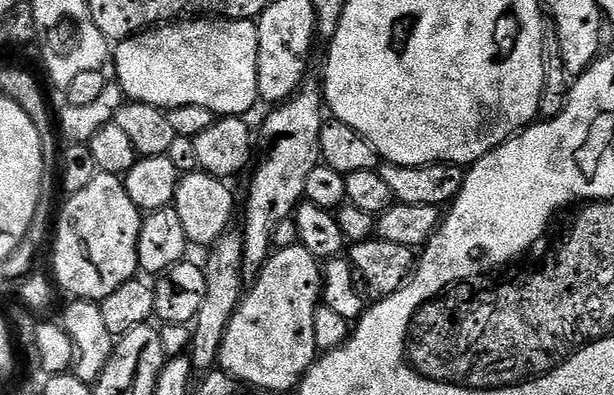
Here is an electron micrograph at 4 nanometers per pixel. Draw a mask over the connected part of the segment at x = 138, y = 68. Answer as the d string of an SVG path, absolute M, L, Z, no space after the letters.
M184 18L171 26L145 30L121 40L114 48L115 83L129 101L153 104L171 110L178 106L206 106L217 117L243 117L258 104L258 30L256 20L223 18Z

